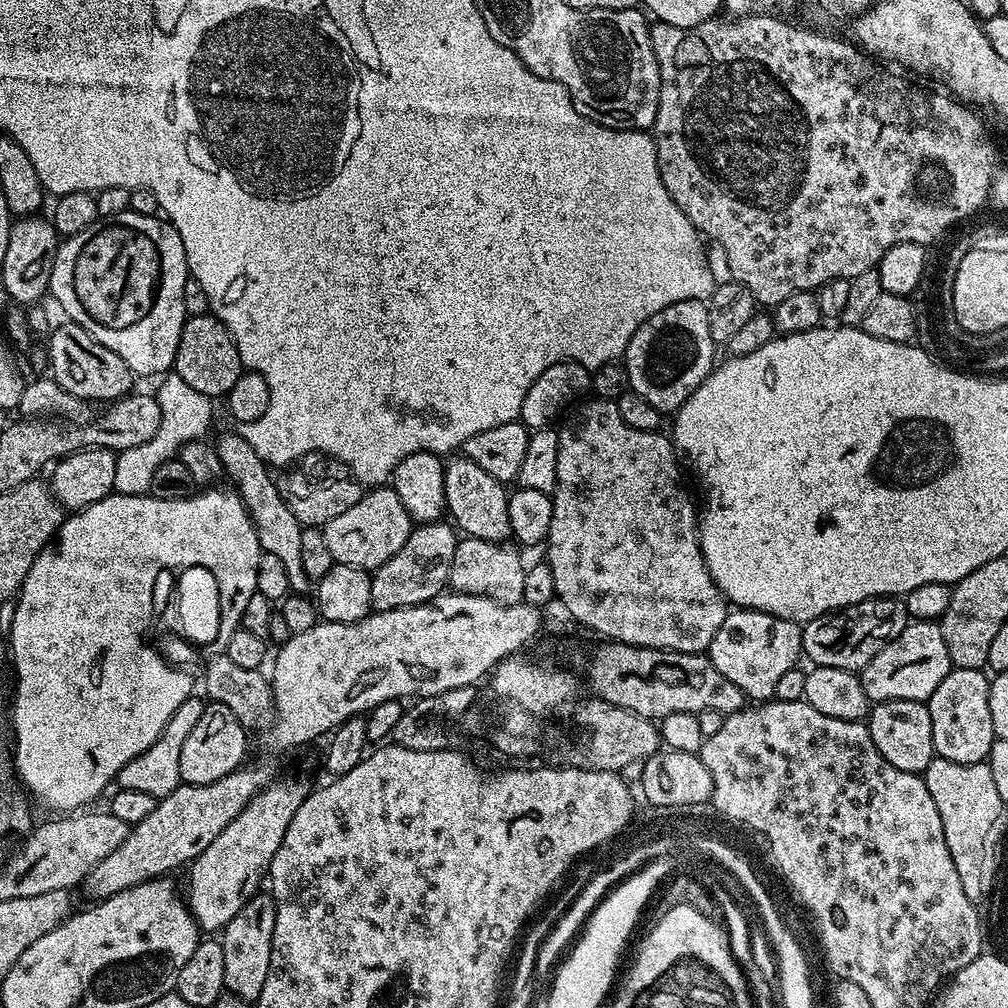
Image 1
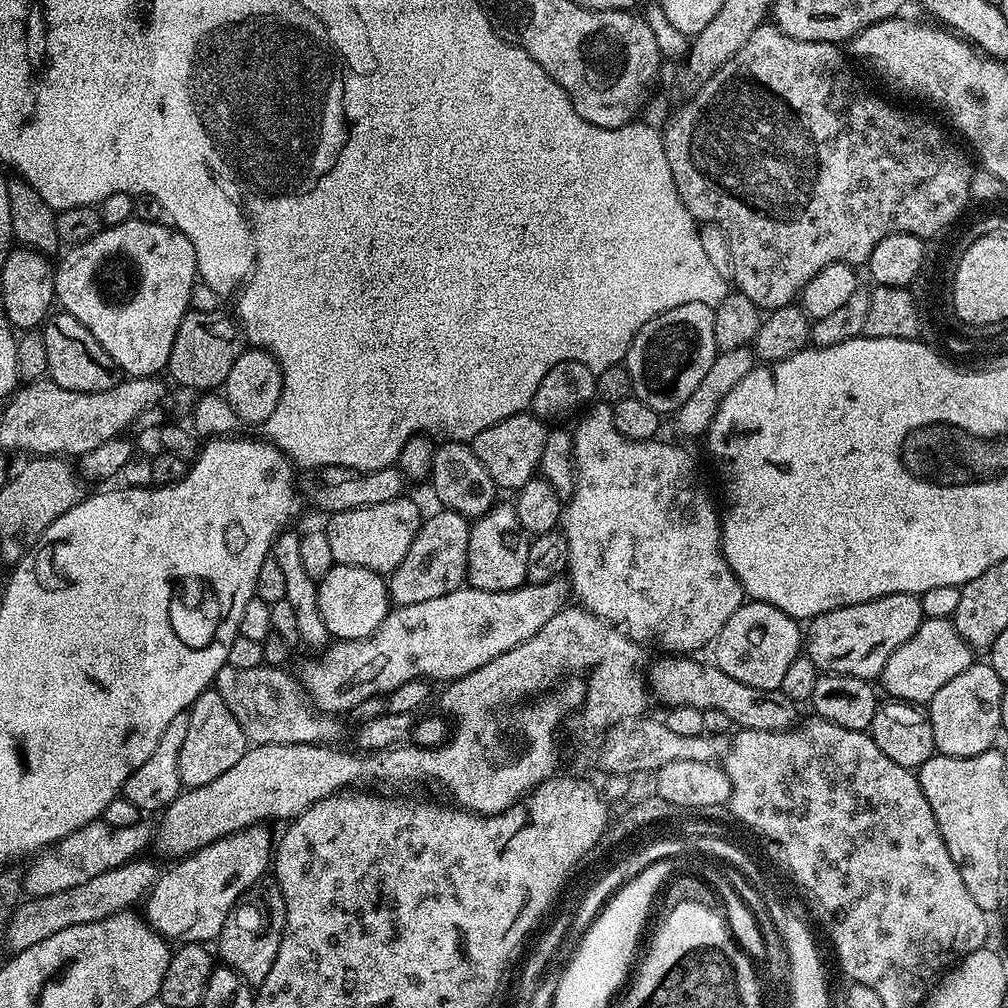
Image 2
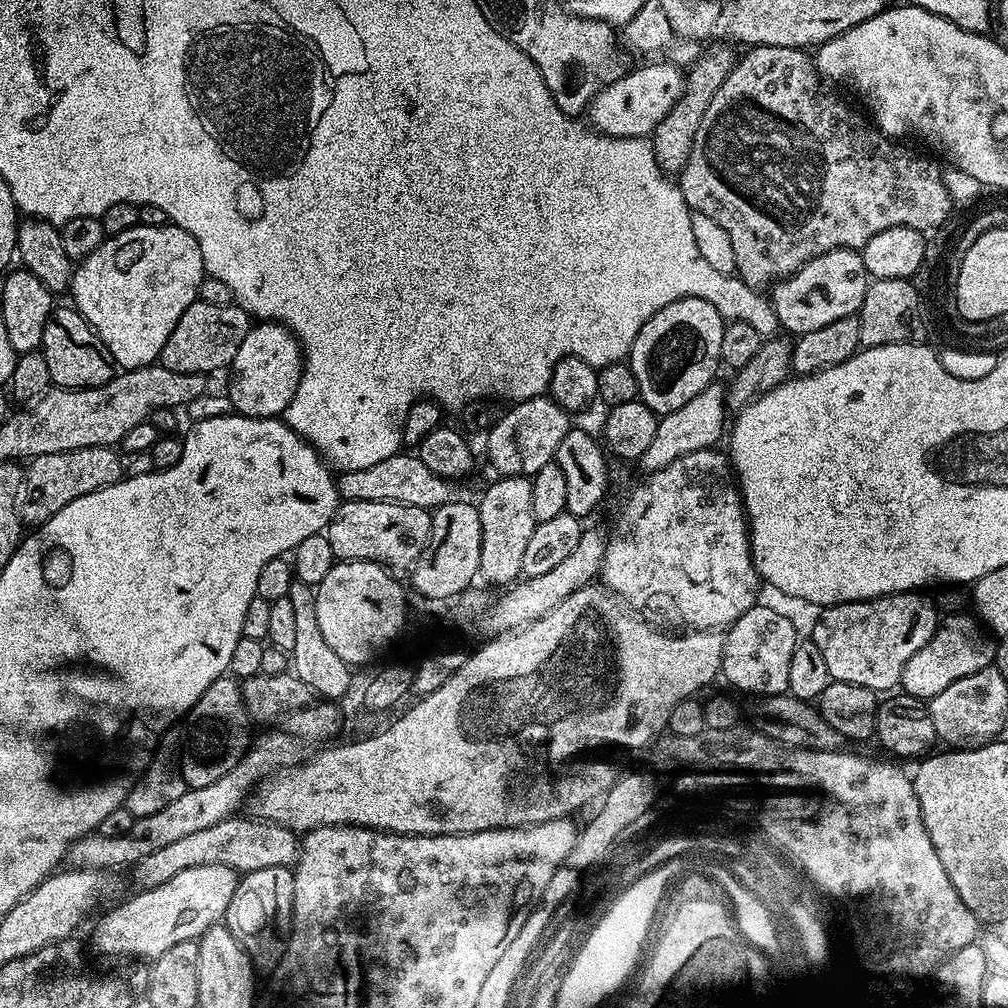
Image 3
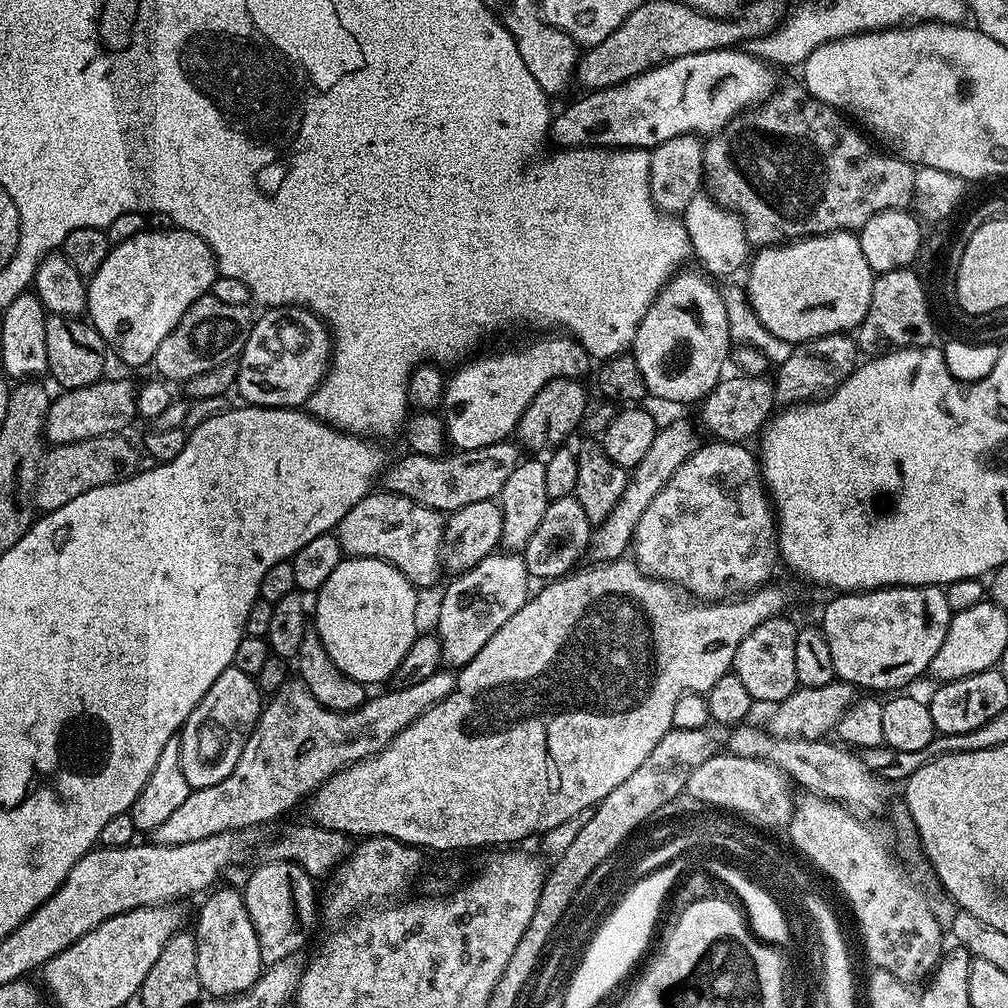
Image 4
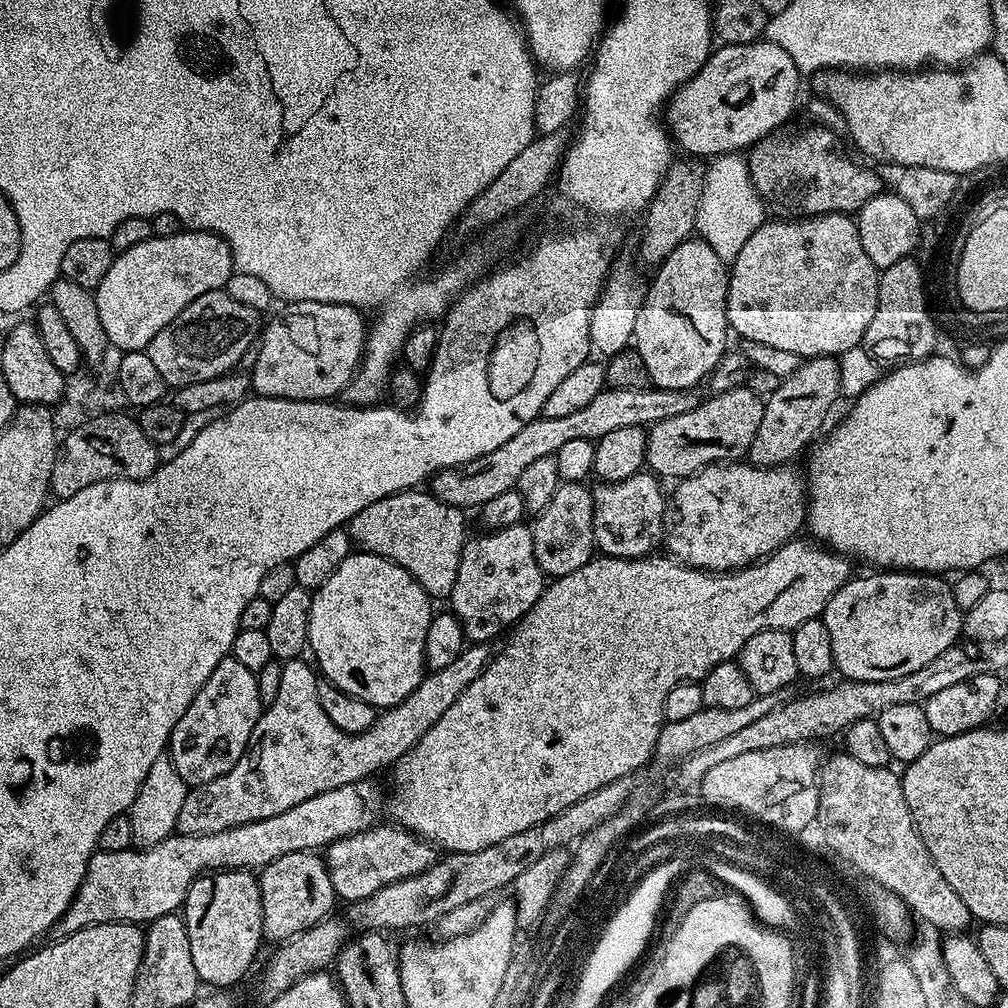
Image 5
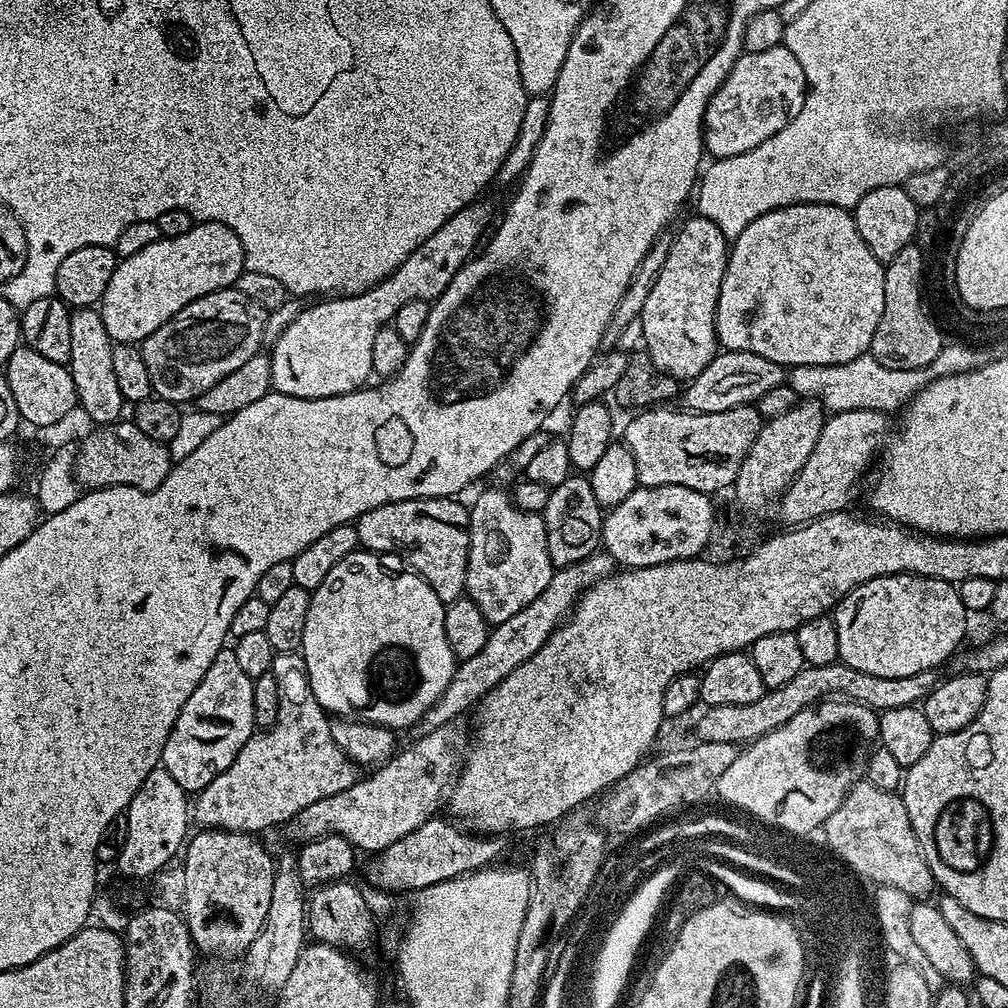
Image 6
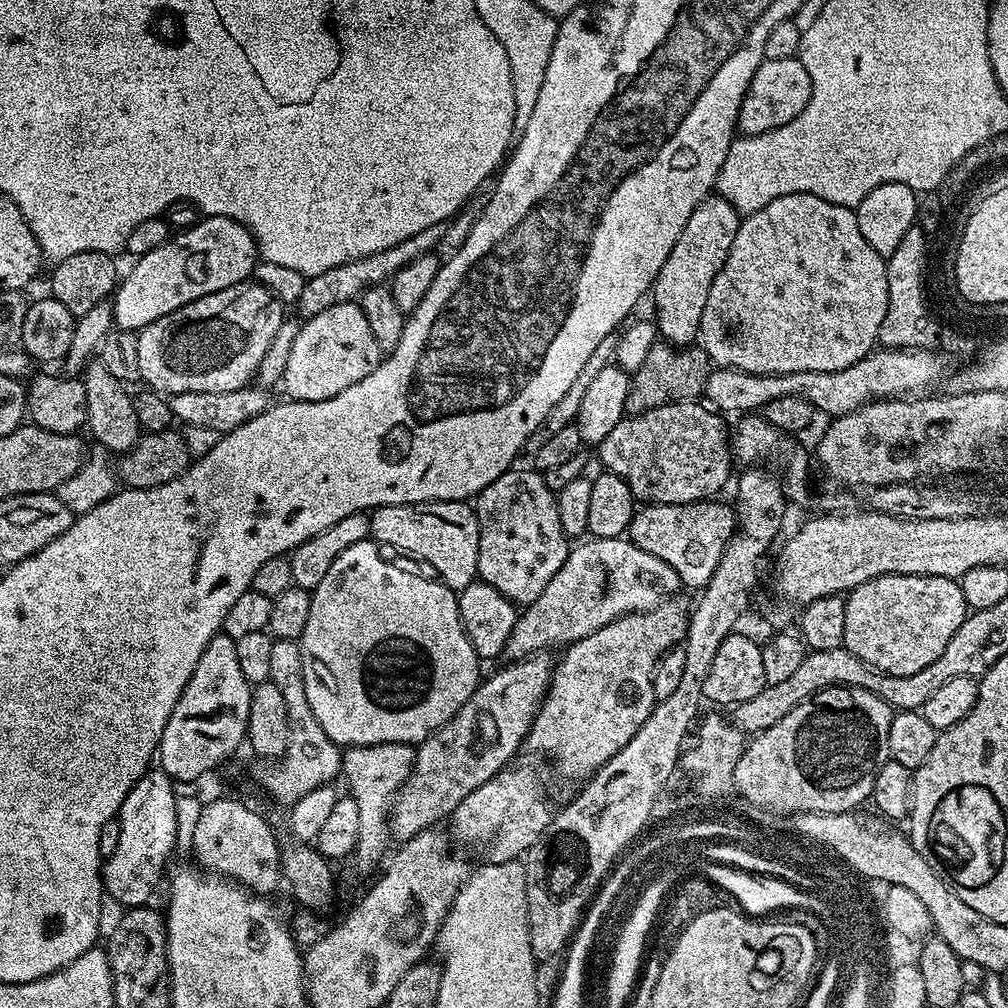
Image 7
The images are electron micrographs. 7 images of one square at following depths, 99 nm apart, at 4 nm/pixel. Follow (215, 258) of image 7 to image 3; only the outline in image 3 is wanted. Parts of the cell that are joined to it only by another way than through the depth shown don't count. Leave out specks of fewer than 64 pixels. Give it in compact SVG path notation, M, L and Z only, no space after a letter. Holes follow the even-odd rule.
M171 222L160 226L139 223L130 230L122 230L122 234L107 237L94 254L75 265L71 303L99 334L106 350L110 350L112 359L121 369L146 367L159 361L166 338L170 338L170 334L174 334L174 326L178 326L178 318L182 318L188 307L196 303L205 275L202 250L189 232Z

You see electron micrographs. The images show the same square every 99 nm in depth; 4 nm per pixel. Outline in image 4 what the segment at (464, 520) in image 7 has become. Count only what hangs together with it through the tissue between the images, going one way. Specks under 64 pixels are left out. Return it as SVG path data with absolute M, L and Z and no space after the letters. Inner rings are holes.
M373 490L350 509L334 529L345 557L384 560L399 570L417 589L428 588L442 573L440 547L444 541L445 517L397 492Z

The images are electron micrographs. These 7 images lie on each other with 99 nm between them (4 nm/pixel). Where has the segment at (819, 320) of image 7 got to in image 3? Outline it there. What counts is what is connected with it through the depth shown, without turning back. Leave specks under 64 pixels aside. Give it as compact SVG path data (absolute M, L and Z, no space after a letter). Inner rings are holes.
M835 248L806 262L793 276L779 281L770 292L772 309L781 329L789 333L819 330L821 326L830 326L830 322L838 322L838 318L857 315L869 283L863 255L850 248Z

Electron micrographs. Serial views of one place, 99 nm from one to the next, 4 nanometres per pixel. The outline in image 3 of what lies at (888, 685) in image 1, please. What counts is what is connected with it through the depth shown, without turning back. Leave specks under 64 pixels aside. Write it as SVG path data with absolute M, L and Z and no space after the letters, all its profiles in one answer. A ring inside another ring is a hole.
M968 614L945 615L942 626L937 628L934 638L930 638L930 642L922 646L922 650L918 650L918 654L914 654L910 662L906 662L899 687L905 688L909 692L907 693L909 697L920 702L930 701L938 694L942 694L942 690L946 690L950 682L958 682L958 678L966 678L966 674L978 674L978 670L993 667L997 641L979 619L969 616Z

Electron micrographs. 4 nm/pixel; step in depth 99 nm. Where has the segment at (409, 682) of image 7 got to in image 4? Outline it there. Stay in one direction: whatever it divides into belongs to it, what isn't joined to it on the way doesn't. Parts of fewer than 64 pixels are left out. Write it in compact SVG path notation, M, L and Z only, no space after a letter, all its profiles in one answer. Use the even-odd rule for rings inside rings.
M353 556L340 561L330 578L322 582L320 587L324 601L314 608L314 631L322 646L326 646L326 654L330 654L330 662L342 670L354 682L365 686L391 681L398 670L402 658L406 658L406 650L415 642L418 635L416 629L416 595L418 589L392 564L374 558Z

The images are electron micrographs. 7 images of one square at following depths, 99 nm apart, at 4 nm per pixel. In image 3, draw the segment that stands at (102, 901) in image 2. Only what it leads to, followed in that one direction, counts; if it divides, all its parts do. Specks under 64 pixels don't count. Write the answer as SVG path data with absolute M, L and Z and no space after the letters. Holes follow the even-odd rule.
M237 814L228 817L214 826L206 826L206 830L198 830L178 842L170 842L170 846L162 846L162 850L154 850L150 858L142 858L138 863L131 865L132 880L137 889L143 890L162 886L162 882L170 882L178 870L186 870L194 866L217 864L230 866L238 874L266 870L266 866L282 866L283 868L295 865L298 855L298 836L289 828L283 828L270 820L258 820L248 814Z

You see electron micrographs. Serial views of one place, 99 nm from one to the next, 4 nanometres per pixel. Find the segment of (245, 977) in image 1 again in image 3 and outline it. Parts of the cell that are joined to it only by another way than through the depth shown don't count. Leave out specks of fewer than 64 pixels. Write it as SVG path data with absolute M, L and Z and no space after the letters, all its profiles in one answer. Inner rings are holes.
M266 866L266 870L245 872L236 881L234 898L226 906L223 925L238 938L242 950L252 959L257 973L271 974L282 962L292 931L292 895L294 894L293 869Z

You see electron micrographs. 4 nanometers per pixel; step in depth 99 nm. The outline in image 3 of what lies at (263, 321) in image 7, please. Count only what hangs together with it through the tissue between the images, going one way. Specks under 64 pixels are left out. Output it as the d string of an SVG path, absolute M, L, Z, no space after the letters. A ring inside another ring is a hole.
M197 299L196 303L188 307L186 314L178 318L178 326L174 326L174 334L166 338L166 346L162 350L159 363L181 374L195 372L212 374L219 368L227 369L234 354L238 354L238 346L242 346L242 338L246 338L249 327L248 313L235 303L210 306L210 302Z

